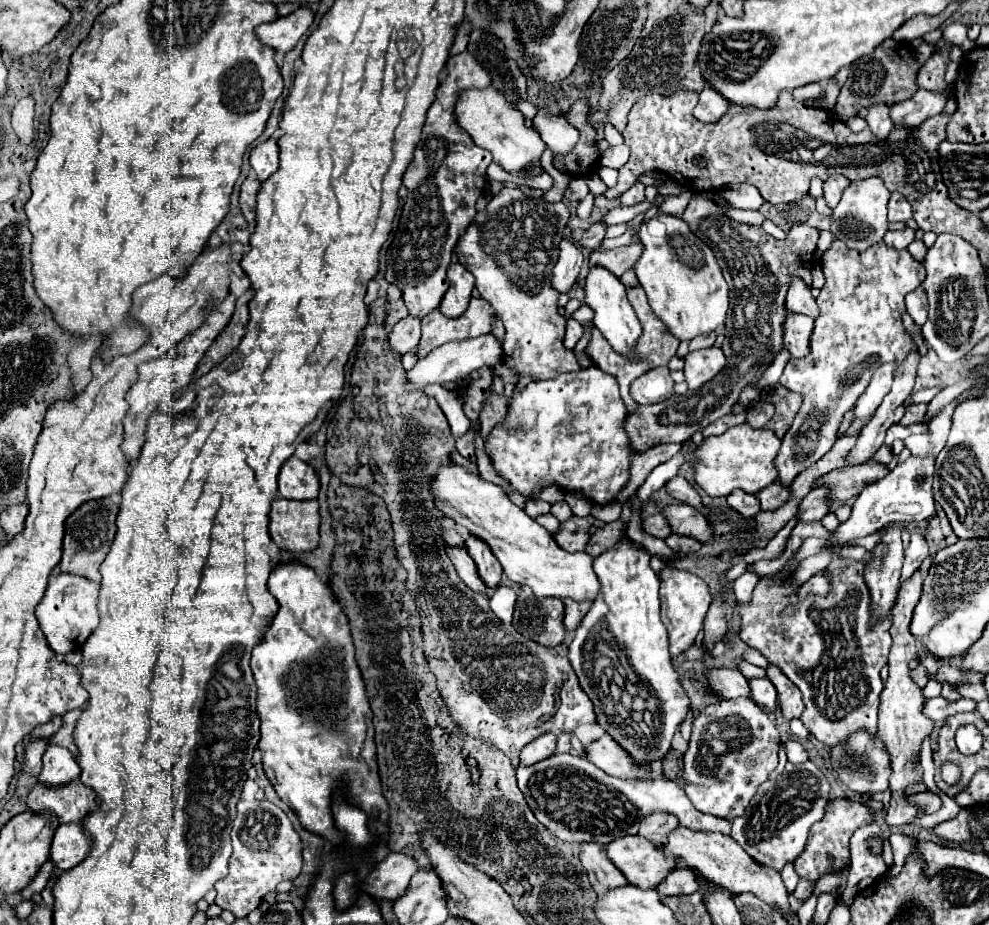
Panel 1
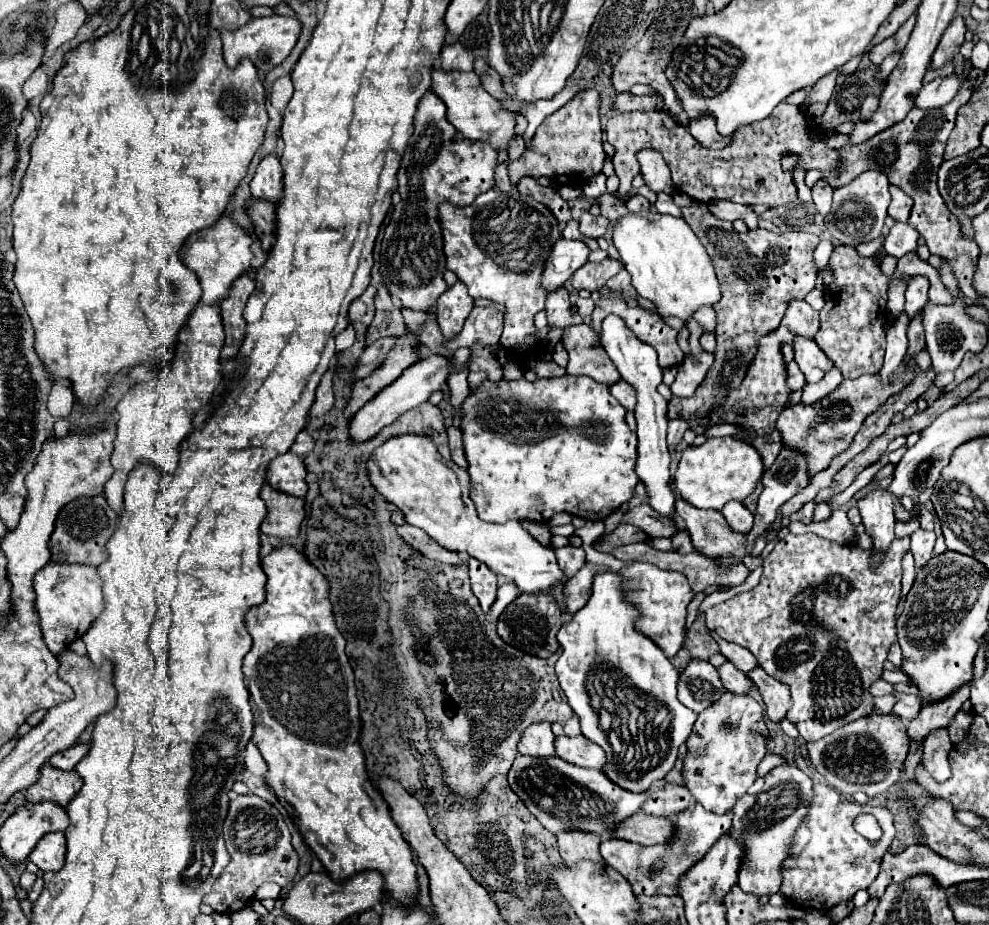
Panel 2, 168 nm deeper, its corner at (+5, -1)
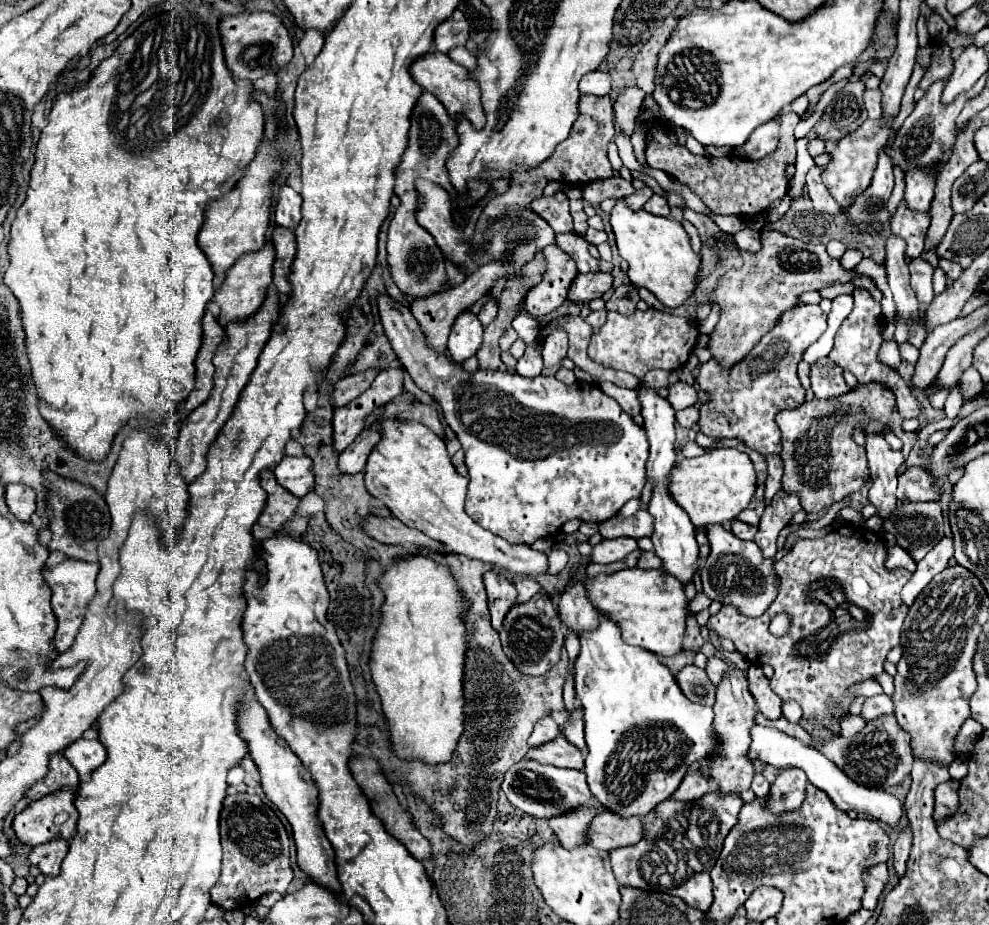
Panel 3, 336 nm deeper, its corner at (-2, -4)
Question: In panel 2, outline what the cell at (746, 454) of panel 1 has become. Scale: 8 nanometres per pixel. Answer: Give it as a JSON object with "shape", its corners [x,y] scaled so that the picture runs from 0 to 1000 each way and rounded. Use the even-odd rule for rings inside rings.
{"shape":[[[741,471],[715,474],[709,482],[697,482],[691,486],[687,506],[683,510],[683,528],[689,538],[705,549],[729,551],[737,541],[751,543],[771,515],[769,491],[757,480]]]}

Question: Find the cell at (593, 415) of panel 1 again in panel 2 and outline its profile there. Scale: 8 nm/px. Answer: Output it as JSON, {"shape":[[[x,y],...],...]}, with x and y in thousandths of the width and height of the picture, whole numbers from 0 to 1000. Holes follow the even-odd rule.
{"shape":[[[567,406],[567,409],[555,409],[555,411],[541,411],[541,413],[535,413],[535,411],[507,411],[505,415],[498,415],[498,413],[490,413],[482,424],[474,426],[472,432],[468,435],[468,458],[466,458],[466,465],[468,465],[468,478],[470,478],[470,493],[472,493],[472,499],[474,499],[474,515],[476,515],[476,538],[482,547],[482,556],[484,560],[492,562],[492,564],[513,564],[515,560],[519,562],[543,562],[543,564],[553,564],[559,556],[563,554],[575,554],[579,558],[587,558],[592,562],[610,562],[614,560],[618,554],[622,554],[628,545],[636,543],[640,532],[642,532],[642,525],[646,521],[644,512],[642,512],[642,499],[644,499],[644,471],[636,465],[634,456],[632,456],[632,448],[634,443],[620,430],[620,426],[616,426],[616,417],[614,415],[608,415],[608,413],[602,413],[600,409],[596,406]],[[539,461],[563,461],[559,471],[553,471],[551,474],[541,474],[543,471],[543,463]]]}

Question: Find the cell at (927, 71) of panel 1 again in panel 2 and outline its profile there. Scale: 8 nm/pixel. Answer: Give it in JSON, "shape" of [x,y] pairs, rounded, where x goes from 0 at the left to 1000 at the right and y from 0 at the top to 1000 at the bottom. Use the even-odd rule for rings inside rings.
{"shape":[[[966,17],[964,24],[960,26],[960,30],[956,32],[943,63],[941,63],[941,76],[949,76],[953,74],[958,67],[964,67],[964,63],[970,58],[972,48],[976,45],[976,24],[972,17]]]}

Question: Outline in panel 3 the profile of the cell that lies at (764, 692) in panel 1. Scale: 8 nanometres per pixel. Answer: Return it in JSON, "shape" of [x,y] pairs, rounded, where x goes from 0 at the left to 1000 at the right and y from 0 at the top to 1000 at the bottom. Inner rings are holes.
{"shape":[[[716,710],[716,717],[714,717],[712,725],[714,725],[714,730],[718,732],[718,736],[720,736],[722,741],[726,741],[726,738],[728,738],[728,732],[732,730],[732,723],[734,723],[734,721],[736,721],[734,715],[730,715],[730,712],[726,712],[726,710]]]}

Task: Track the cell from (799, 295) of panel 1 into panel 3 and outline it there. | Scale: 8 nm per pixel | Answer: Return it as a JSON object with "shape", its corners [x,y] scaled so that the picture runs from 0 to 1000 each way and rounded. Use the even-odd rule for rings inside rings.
{"shape":[[[805,330],[803,334],[795,336],[787,349],[766,369],[764,377],[760,377],[752,390],[744,392],[742,397],[734,399],[724,388],[706,395],[704,414],[716,427],[708,440],[706,462],[708,468],[724,475],[748,475],[754,483],[766,488],[768,492],[789,492],[789,464],[785,464],[785,446],[791,442],[805,442],[813,436],[813,418],[807,412],[805,397],[811,390],[815,375],[819,375],[831,360],[835,358],[835,338],[827,330]]]}

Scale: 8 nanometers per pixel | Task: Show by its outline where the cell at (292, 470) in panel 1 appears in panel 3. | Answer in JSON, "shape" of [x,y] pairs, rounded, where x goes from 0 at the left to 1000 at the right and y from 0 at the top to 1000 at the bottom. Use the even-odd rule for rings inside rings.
{"shape":[[[287,494],[279,507],[277,514],[281,522],[291,529],[299,537],[307,537],[317,526],[317,514],[315,514],[315,496],[305,494]]]}

